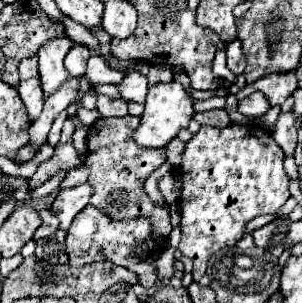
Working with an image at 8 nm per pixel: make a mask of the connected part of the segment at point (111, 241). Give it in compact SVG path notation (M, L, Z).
M85 207L85 211L79 211L79 215L73 219L69 231L67 231L67 255L69 255L69 265L79 267L85 263L93 263L93 261L111 261L115 265L123 265L127 269L131 269L133 273L139 275L139 283L143 287L153 287L157 281L155 275L155 267L151 265L151 261L159 255L159 251L151 251L149 247L145 249L145 253L141 257L133 255L133 247L137 243L143 243L151 239L151 225L149 219L127 219L127 221L113 221L107 215L103 215L101 211L97 211L95 207Z

